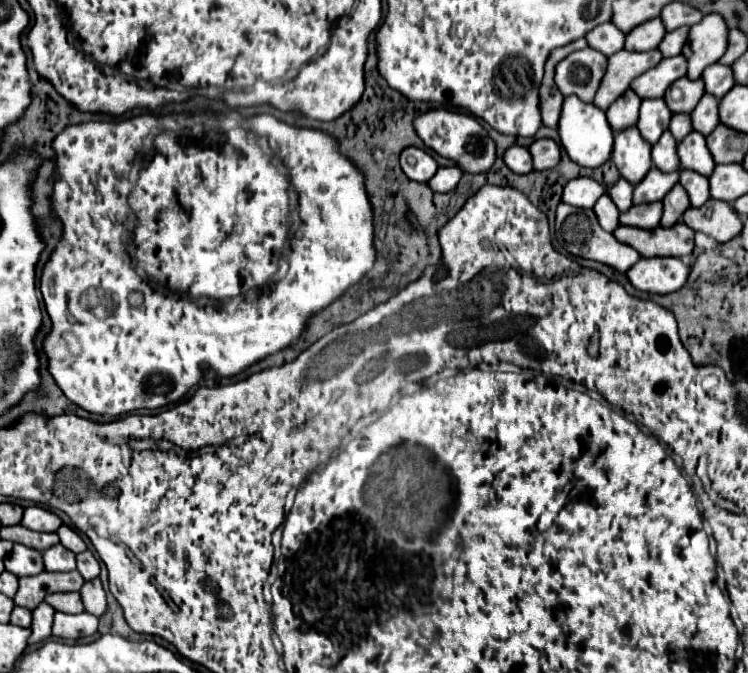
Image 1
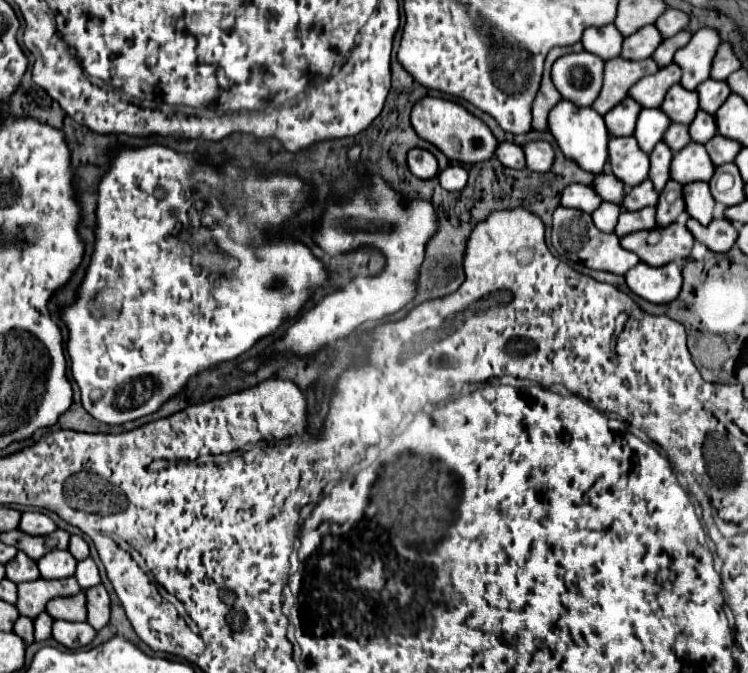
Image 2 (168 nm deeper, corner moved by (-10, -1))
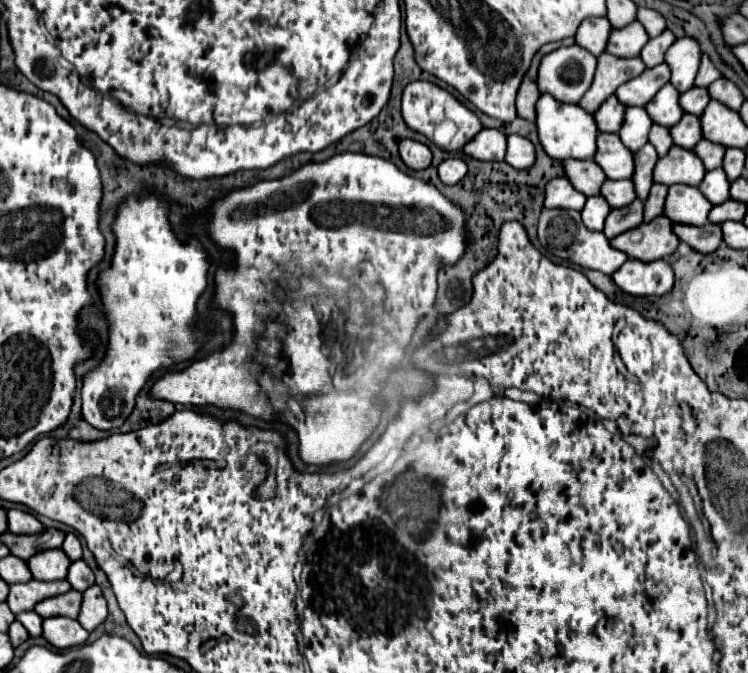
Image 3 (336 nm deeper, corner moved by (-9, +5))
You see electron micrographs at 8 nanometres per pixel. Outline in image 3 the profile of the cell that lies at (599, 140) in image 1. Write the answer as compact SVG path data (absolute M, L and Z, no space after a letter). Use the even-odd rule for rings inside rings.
M541 95L537 101L537 131L539 141L545 147L547 155L565 161L565 159L591 159L597 151L597 123L591 113L581 109L579 105L565 105L553 99L553 95Z

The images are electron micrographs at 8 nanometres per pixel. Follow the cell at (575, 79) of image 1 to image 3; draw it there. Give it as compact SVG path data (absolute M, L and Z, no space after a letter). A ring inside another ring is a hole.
M559 47L543 57L537 83L541 93L551 93L563 103L579 103L593 81L597 59L583 47Z

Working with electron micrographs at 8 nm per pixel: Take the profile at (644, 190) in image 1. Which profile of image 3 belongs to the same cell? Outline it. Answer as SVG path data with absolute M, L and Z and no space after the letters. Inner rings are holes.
M607 179L603 183L603 187L601 187L601 195L611 203L613 209L627 207L629 203L633 203L637 199L637 195L635 195L635 183L631 179L623 179L623 181Z

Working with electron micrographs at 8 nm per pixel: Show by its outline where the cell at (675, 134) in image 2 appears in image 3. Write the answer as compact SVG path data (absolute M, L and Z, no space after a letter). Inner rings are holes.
M653 125L651 133L649 133L649 143L653 143L653 147L657 149L659 157L663 157L673 147L671 131L667 127L663 127L663 125Z

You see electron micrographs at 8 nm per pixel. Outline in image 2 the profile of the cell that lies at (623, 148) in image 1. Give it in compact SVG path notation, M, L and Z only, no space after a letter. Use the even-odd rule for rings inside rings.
M612 137L608 145L608 163L612 173L626 187L640 185L650 169L650 159L638 147L634 137Z

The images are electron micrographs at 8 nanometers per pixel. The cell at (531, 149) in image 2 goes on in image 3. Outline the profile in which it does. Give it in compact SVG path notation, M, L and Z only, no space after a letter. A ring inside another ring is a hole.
M509 135L507 137L507 155L505 161L515 167L515 169L529 169L533 167L537 155L535 155L535 145L521 135Z

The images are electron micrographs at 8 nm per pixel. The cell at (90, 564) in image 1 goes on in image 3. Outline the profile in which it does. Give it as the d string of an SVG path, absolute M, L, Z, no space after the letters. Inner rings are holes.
M83 559L71 563L67 579L69 579L71 587L77 589L77 591L85 591L87 587L91 587L95 583L95 575L93 575L93 571L89 569L89 565Z

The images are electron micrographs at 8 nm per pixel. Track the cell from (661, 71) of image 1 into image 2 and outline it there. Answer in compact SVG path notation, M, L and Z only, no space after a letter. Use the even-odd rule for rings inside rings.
M670 63L668 67L662 67L658 73L642 77L636 85L632 85L628 97L632 97L636 103L640 103L640 107L646 109L660 107L666 91L680 81L680 75L680 67L676 63Z

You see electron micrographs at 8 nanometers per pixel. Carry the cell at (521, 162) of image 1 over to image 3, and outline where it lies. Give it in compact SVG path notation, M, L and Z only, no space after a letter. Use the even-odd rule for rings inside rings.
M483 129L467 143L463 151L465 155L481 161L503 161L507 151L507 137L497 129Z

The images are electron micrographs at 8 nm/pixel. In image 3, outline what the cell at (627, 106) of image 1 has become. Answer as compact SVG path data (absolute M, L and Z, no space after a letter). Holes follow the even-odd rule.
M611 95L603 105L601 109L595 111L595 119L597 119L597 127L599 131L605 131L605 133L617 133L625 121L625 105L615 97Z

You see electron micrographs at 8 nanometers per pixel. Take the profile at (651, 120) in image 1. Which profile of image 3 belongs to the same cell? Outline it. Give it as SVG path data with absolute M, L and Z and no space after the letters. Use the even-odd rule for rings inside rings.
M627 107L625 111L625 123L619 131L621 141L631 149L639 151L647 141L649 141L649 131L651 131L651 117L645 111L645 107Z

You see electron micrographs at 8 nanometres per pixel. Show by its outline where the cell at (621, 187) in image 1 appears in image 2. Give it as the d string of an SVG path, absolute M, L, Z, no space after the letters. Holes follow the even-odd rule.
M598 173L598 175L594 175L592 189L600 195L602 201L612 201L612 203L618 203L618 205L622 203L624 185L612 173Z

